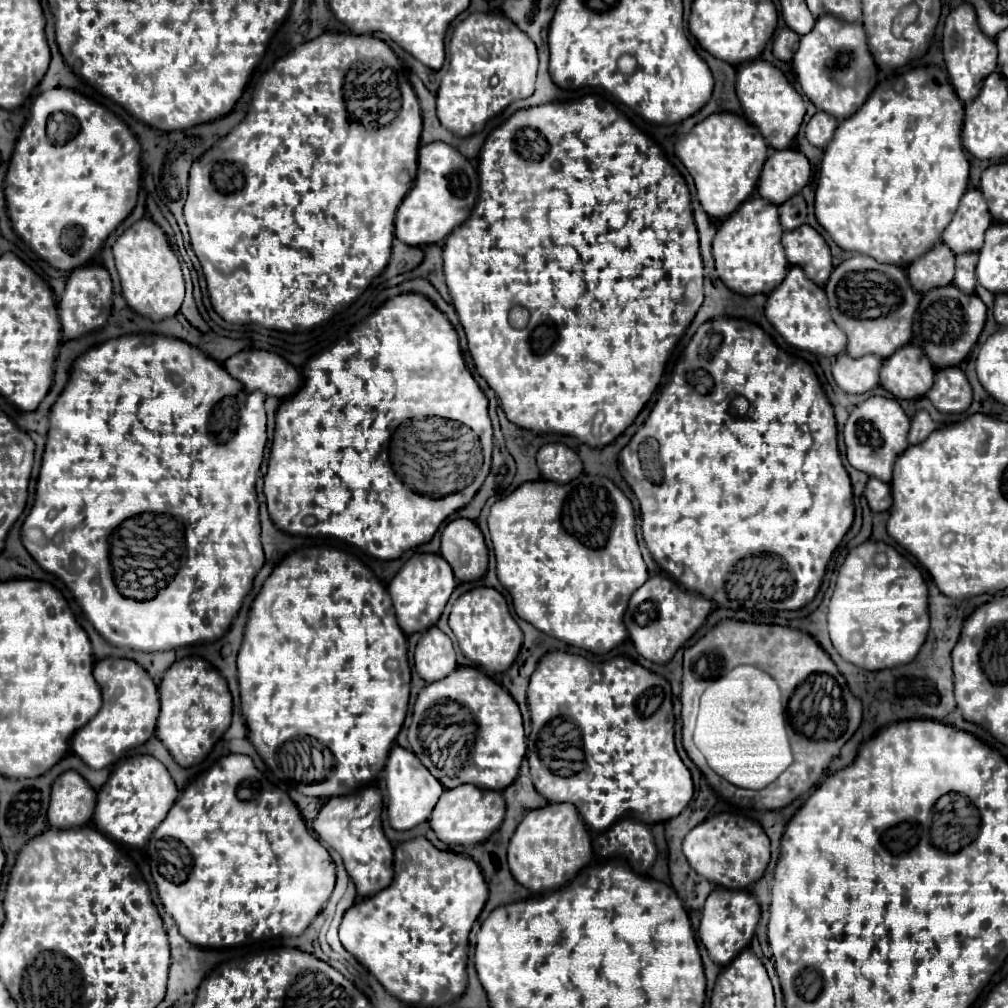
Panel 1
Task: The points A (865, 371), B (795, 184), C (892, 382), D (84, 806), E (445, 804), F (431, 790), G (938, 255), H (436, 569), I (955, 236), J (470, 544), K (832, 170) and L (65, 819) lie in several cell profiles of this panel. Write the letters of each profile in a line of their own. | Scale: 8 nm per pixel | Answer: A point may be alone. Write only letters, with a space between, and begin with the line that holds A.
A
B
C
D L
E
F
G
H
I
J
K

